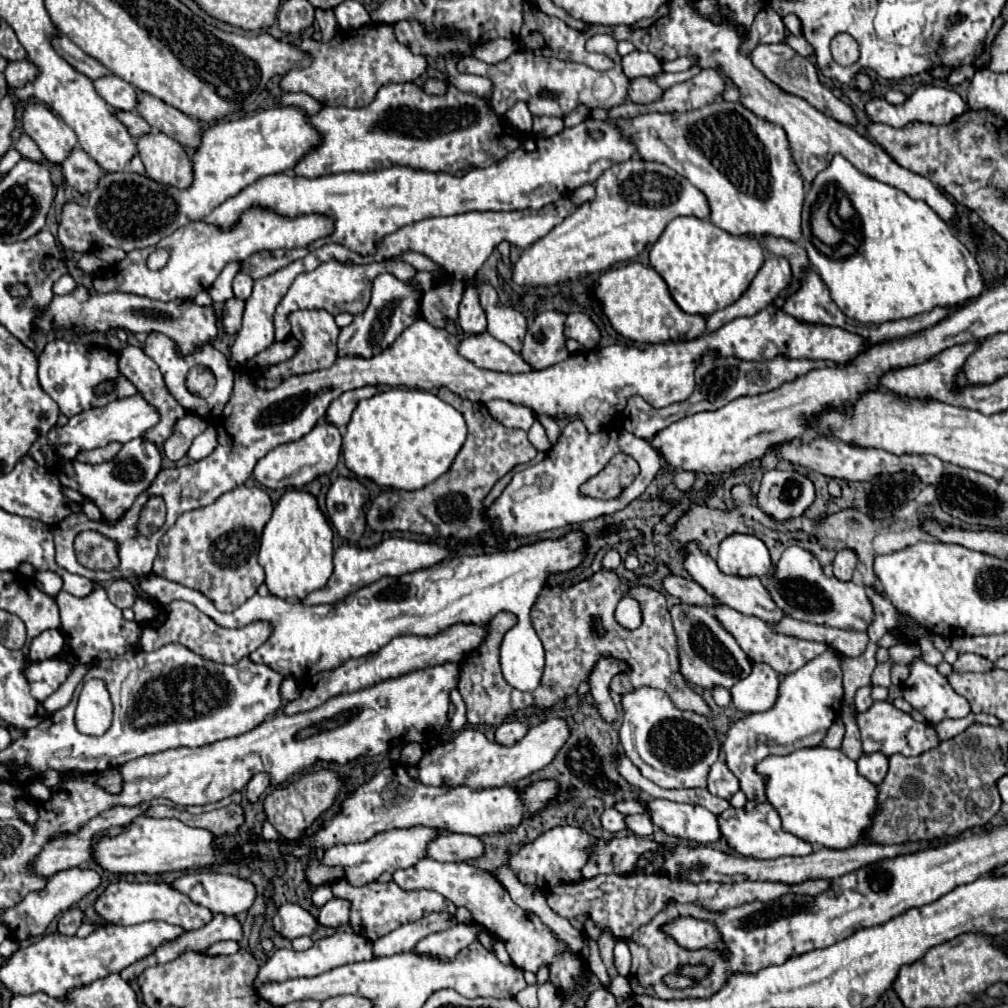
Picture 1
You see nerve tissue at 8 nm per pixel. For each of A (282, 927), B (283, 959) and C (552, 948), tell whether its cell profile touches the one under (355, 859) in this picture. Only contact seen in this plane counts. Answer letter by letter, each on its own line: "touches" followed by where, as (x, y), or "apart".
A: apart
B: apart
C: touches (410, 865)

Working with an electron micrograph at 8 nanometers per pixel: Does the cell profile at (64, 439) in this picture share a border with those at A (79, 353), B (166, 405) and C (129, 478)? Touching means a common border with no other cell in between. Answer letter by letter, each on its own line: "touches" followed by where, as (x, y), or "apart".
A: touches (104, 405)
B: touches (152, 406)
C: touches (132, 439)

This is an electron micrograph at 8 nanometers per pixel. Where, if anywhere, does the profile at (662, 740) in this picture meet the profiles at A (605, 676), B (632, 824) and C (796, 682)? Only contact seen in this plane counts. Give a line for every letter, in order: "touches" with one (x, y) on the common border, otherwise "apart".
A: touches (620, 714)
B: apart
C: touches (719, 745)

